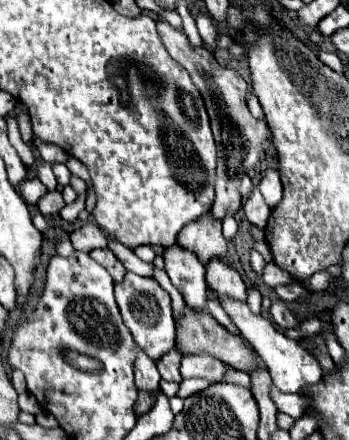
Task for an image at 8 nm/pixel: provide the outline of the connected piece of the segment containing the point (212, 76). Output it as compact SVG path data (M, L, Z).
M156 16L156 28L158 34L166 46L166 50L170 52L170 56L188 70L192 82L196 84L196 88L200 90L204 102L206 102L206 110L210 116L210 124L212 124L212 132L216 138L216 146L218 146L218 176L216 176L216 200L214 206L210 210L212 218L216 220L224 220L226 216L234 216L240 206L242 206L242 198L240 198L240 180L246 176L248 168L254 168L256 162L260 160L260 152L262 152L262 144L266 142L268 136L268 124L266 120L256 120L248 106L246 106L246 92L248 92L248 84L246 80L230 68L222 68L216 58L200 46L190 44L188 36L184 34L184 30L172 28L166 18Z

